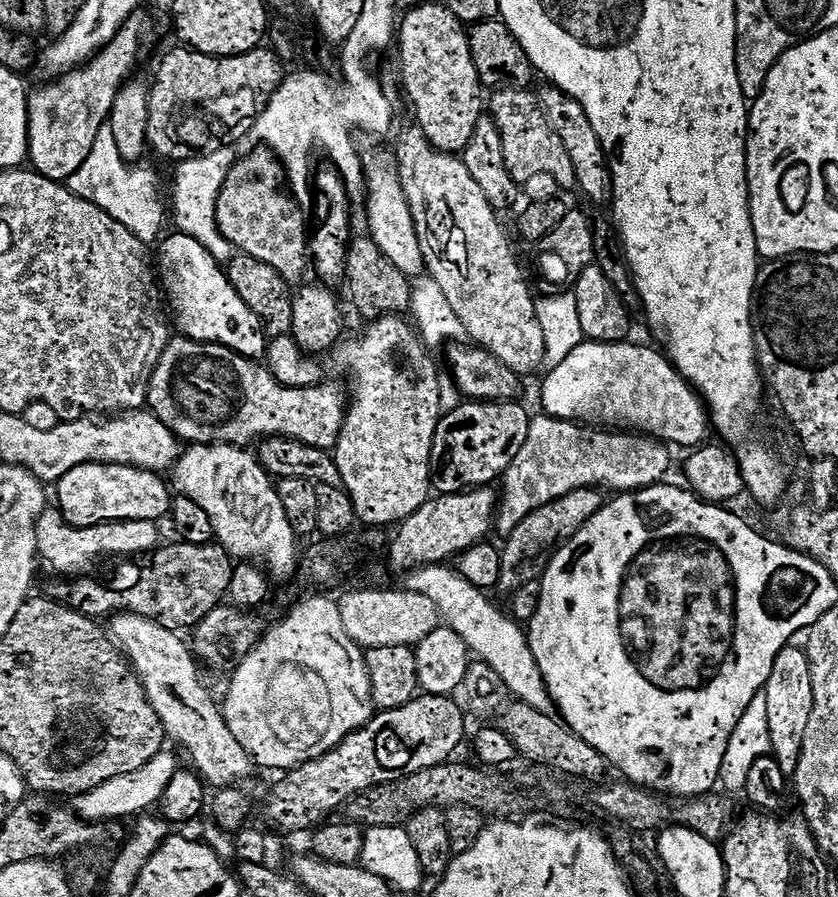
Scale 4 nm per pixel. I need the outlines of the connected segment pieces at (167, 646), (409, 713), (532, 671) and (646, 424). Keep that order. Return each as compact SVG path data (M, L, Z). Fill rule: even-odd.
M117 613L109 619L108 623L110 623L108 632L111 639L127 656L133 671L147 692L148 701L154 706L155 713L158 714L160 722L164 726L165 733L187 732L186 748L195 764L193 767L202 780L214 790L243 783L242 780L249 776L252 768L254 769L251 756L230 730L219 703L214 702L211 694L202 684L197 668L199 667L198 662L189 645L185 640L183 642L184 638L179 633L173 632L171 627L158 626L153 620L132 613Z
M423 693L394 710L382 710L388 716L388 724L384 724L384 732L380 732L380 756L384 756L384 768L388 768L388 772L404 772L409 777L424 769L449 763L455 757L453 754L461 746L466 734L466 714L454 701L453 697Z
M446 564L439 565L423 565L413 569L407 576L405 589L409 592L421 593L424 597L430 598L434 602L437 611L440 614L441 619L445 622L447 627L455 630L460 637L469 646L471 651L482 650L485 648L486 642L490 642L490 654L492 657L490 663L494 668L495 672L502 677L506 682L509 691L516 693L520 698L526 698L532 688L538 689L540 692L546 690L544 679L540 669L538 668L537 659L534 658L533 651L529 648L529 642L525 629L515 620L513 620L505 611L504 613L497 608L496 605L492 604L487 598L487 593L480 588L474 587L470 582L466 582L462 578L457 569L446 567Z
M585 342L580 344L574 350L570 350L570 354L566 354L566 358L562 358L560 364L551 365L548 377L544 380L544 389L540 392L540 400L544 403L543 411L549 416L558 418L559 420L574 420L583 422L585 425L592 426L599 421L601 425L611 426L616 430L631 430L636 434L643 434L651 436L669 446L684 448L683 450L692 450L697 446L703 445L709 439L708 428L710 432L710 417L708 415L707 407L703 400L700 399L695 388L692 387L688 381L683 380L680 372L668 359L663 351L657 350L655 352L652 348L647 348L644 344L632 344L633 342L621 342L619 344L598 344L595 342Z

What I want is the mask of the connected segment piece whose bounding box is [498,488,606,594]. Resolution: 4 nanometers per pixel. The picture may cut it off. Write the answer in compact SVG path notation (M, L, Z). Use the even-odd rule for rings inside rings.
M583 488L530 513L512 535L507 537L505 544L508 545L503 545L499 591L515 594L522 586L539 581L546 567L545 557L564 541L571 540L587 520L594 518L596 512L606 504L604 496L605 493L601 489Z

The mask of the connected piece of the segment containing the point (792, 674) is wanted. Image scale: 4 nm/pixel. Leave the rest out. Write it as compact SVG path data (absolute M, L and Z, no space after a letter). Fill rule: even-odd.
M785 650L778 654L774 670L770 670L770 678L764 685L772 743L771 755L776 758L778 766L785 774L795 773L798 758L802 754L802 742L806 742L806 725L810 722L810 710L814 710L814 690L807 651L792 651Z

